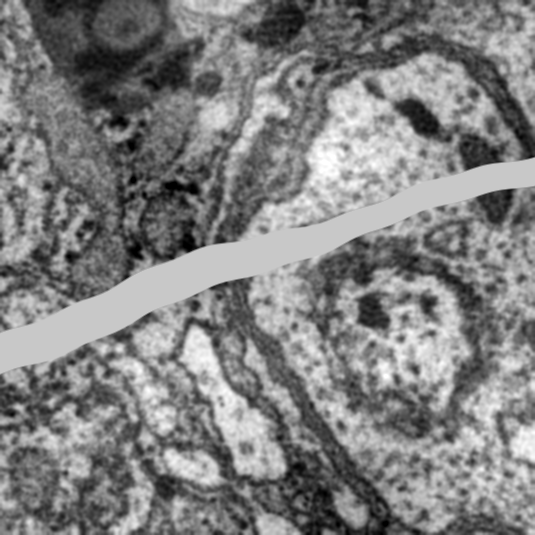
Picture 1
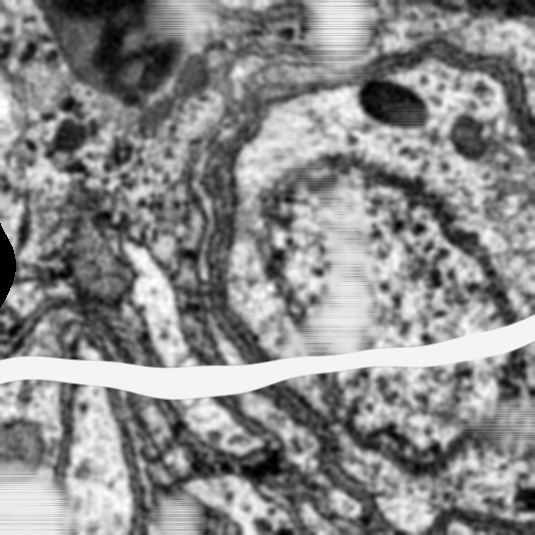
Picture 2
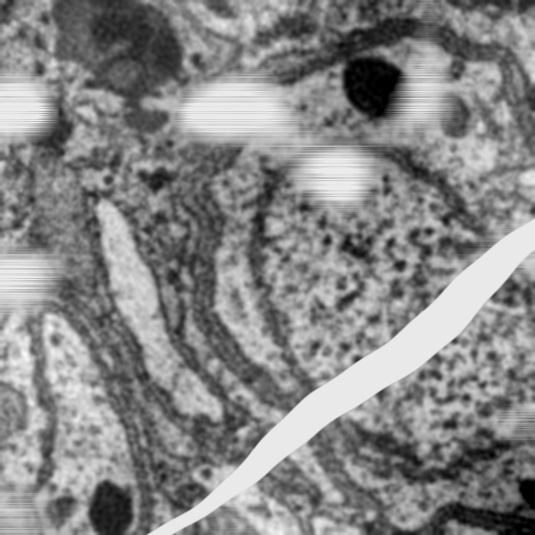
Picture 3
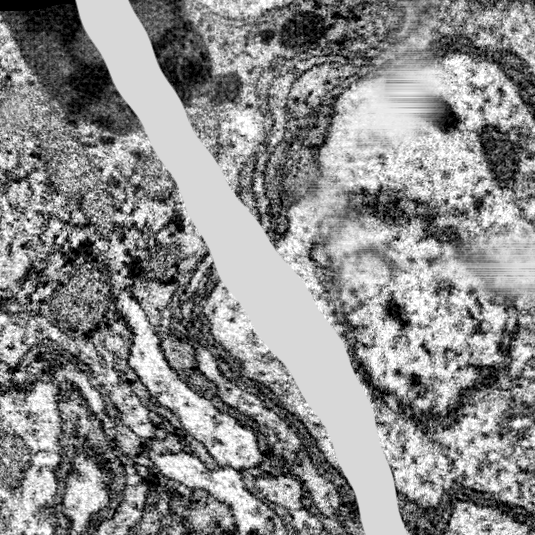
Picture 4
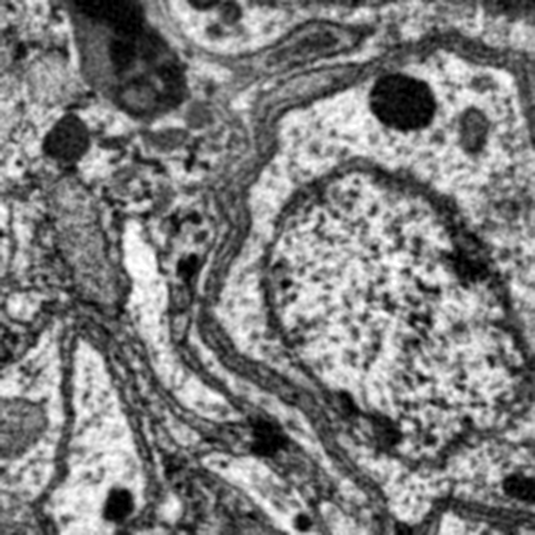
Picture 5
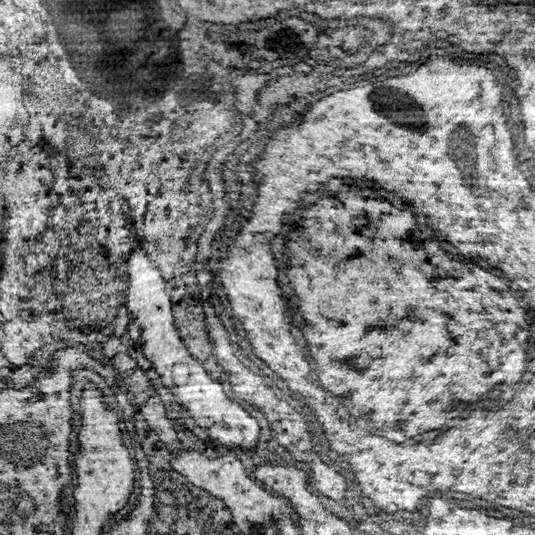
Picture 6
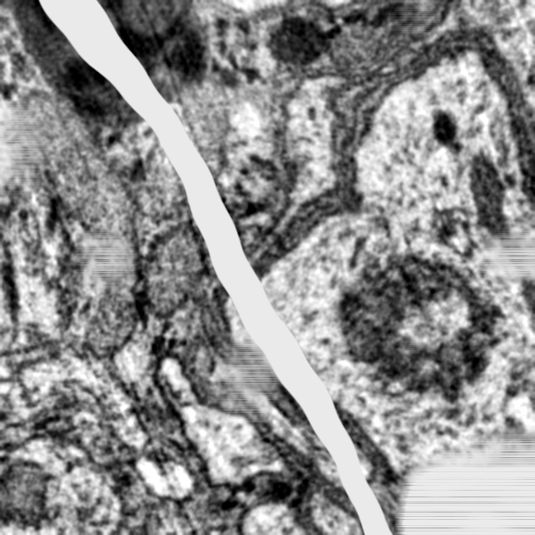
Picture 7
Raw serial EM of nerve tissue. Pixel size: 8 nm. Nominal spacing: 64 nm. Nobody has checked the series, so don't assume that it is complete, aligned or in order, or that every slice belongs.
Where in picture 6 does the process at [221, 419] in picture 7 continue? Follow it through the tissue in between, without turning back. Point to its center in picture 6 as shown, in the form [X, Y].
[147, 295]

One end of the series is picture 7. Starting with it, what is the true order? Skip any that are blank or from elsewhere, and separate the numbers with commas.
7, 1, 4, 6, 2, 5, 3

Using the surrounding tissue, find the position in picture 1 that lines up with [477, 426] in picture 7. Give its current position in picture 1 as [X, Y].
[474, 449]

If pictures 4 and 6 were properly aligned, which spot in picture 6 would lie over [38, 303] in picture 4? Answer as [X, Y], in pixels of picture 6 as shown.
[56, 311]

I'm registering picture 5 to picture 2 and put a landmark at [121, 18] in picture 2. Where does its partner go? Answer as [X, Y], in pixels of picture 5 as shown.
[127, 44]

